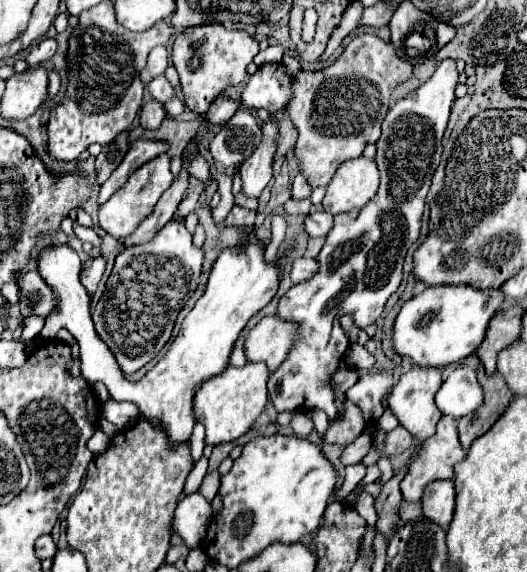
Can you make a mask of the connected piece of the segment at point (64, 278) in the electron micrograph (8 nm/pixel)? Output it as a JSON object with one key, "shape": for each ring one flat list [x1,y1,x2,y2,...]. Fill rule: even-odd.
{"shape":[[257,242,245,246,245,250,241,250,239,246,221,250,211,270,203,296,197,300,193,310,185,316,181,330,175,342,171,344,169,352,139,382,129,382,125,380,123,372,115,364,115,356,111,354,111,350,105,346,105,342,97,336,93,328,93,320,89,312,89,294,79,280,81,258,67,244,49,246,39,252,37,270,43,276,43,280,51,284,51,290,55,292,57,300,55,300,55,312,45,318,45,326,39,337,51,339,56,337,61,328,69,330,81,348,83,376,87,376,87,380,91,382,103,380,103,384,107,386,109,394,115,400,133,402,153,426,163,428,163,432,169,438,169,444,177,446,181,442,187,442,193,432,195,418,193,418,191,402,195,392,205,380,221,374,227,368,227,360,239,332,245,328,245,324,253,314,257,314,263,306,271,302,271,298,277,292,281,268,279,264,273,266,265,264,263,248,265,246]]}

